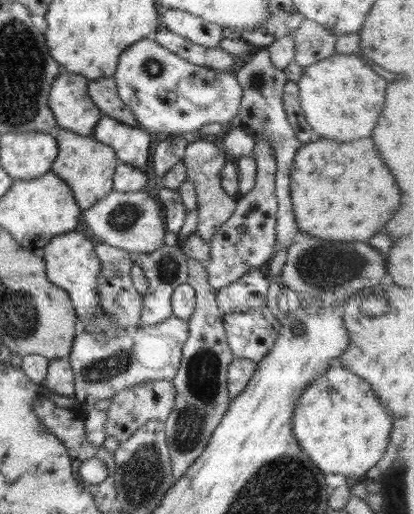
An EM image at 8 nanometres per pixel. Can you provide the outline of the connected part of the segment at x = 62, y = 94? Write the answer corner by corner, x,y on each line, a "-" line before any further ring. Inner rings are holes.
65,71
53,81
48,106
59,129
80,136
93,134
102,113
88,96
88,83
86,77

